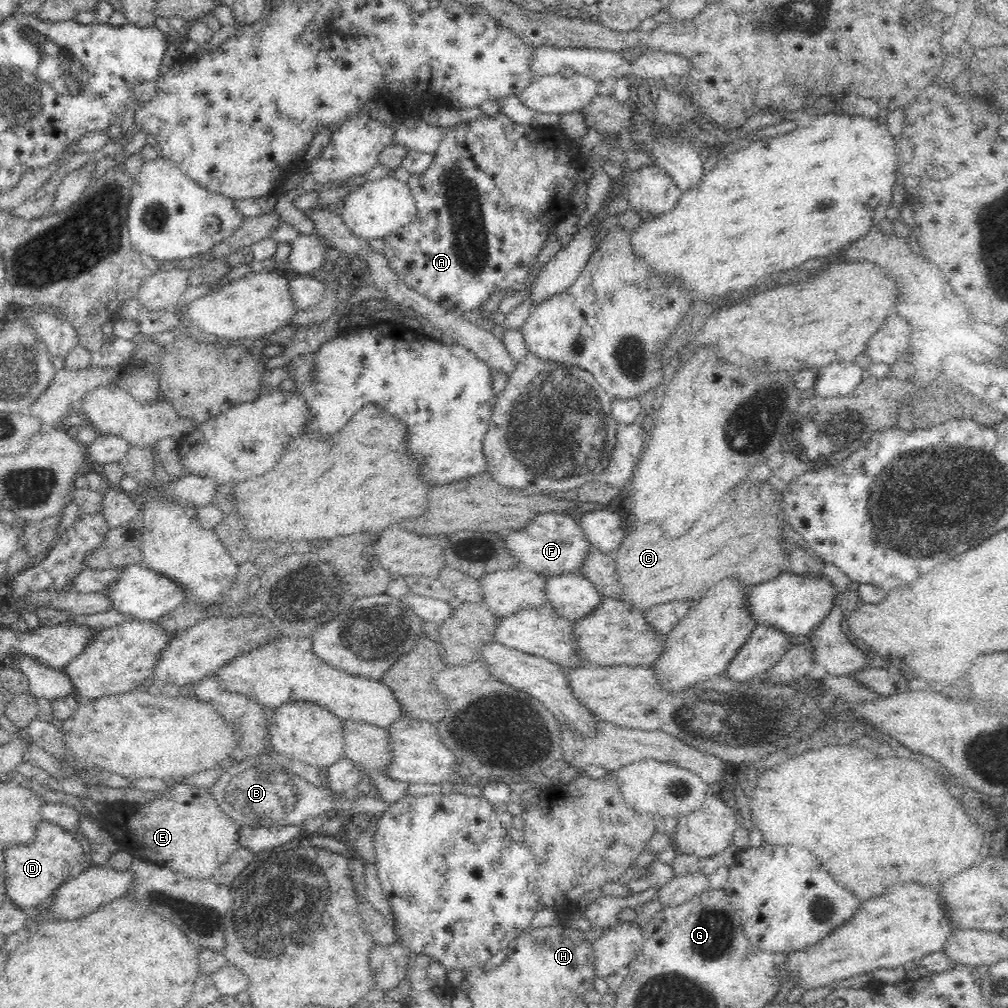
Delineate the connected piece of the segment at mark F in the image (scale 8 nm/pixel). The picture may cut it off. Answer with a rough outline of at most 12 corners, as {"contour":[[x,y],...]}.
{"contour":[[537,514],[503,539],[546,576],[577,574],[592,549],[576,519]]}

